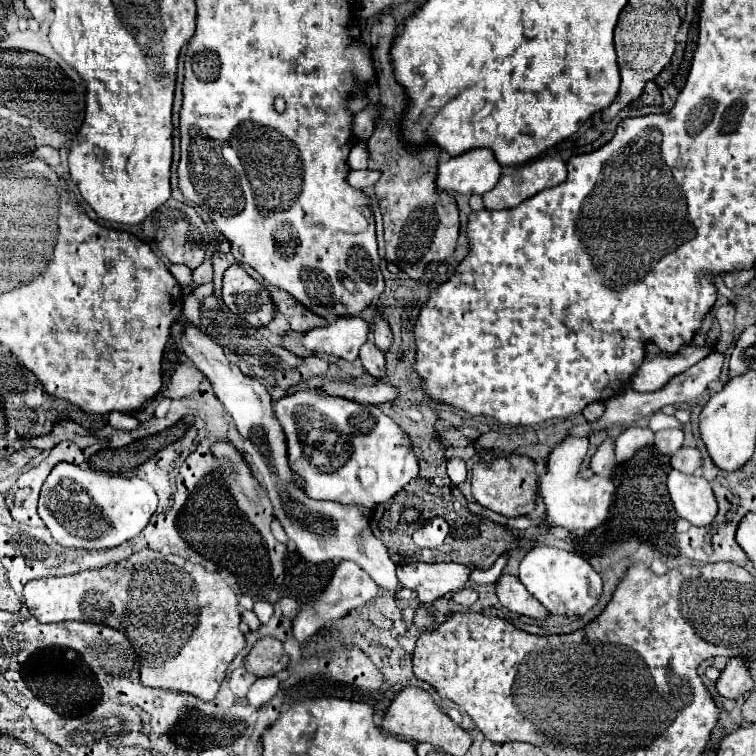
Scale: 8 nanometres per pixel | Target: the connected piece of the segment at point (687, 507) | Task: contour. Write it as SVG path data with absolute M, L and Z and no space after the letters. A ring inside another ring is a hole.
M672 470L668 474L666 488L680 518L688 520L692 526L712 524L718 506L708 480Z

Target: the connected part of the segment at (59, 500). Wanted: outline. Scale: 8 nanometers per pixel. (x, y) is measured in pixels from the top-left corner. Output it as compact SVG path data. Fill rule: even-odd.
M60 462L42 486L38 514L60 546L106 550L138 536L156 512L156 506L158 498L154 488L138 476L124 478Z

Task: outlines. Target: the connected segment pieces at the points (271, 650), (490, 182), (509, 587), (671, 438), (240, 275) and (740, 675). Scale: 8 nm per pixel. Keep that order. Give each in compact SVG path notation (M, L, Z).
M262 638L246 656L244 668L256 676L274 676L288 666L288 654L276 638Z
M478 148L438 166L436 190L482 196L500 180L500 166L488 148Z
M502 576L496 582L496 592L498 592L500 604L510 612L516 612L534 620L542 620L542 622L548 618L546 608L524 588L524 584L520 584L516 576Z
M670 428L670 430L660 430L656 432L656 438L654 438L654 446L666 454L666 456L672 456L680 446L682 446L682 440L684 440L684 432L680 428Z
M232 264L224 272L222 300L234 314L246 314L246 322L254 328L266 326L274 318L274 304L266 288L256 282L240 264Z
M738 658L728 660L726 668L720 672L720 678L716 680L716 690L724 698L740 698L746 692L750 692L752 686L752 676Z

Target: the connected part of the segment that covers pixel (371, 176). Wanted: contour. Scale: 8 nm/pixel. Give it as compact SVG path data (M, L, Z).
M352 170L346 176L348 184L358 190L366 190L366 188L374 186L378 182L378 178L380 178L380 172L376 172L376 170Z

